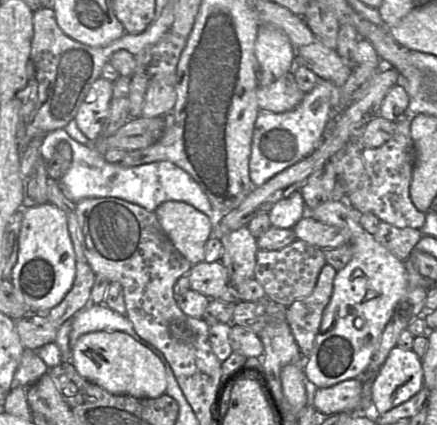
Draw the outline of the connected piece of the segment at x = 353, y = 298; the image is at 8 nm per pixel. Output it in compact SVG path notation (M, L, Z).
M330 200L307 212L327 225L346 230L353 248L350 262L334 278L330 301L309 357L304 357L304 373L317 388L332 387L345 380L361 377L379 348L381 335L400 300L409 290L405 262L391 253L360 223L362 214L347 200Z

